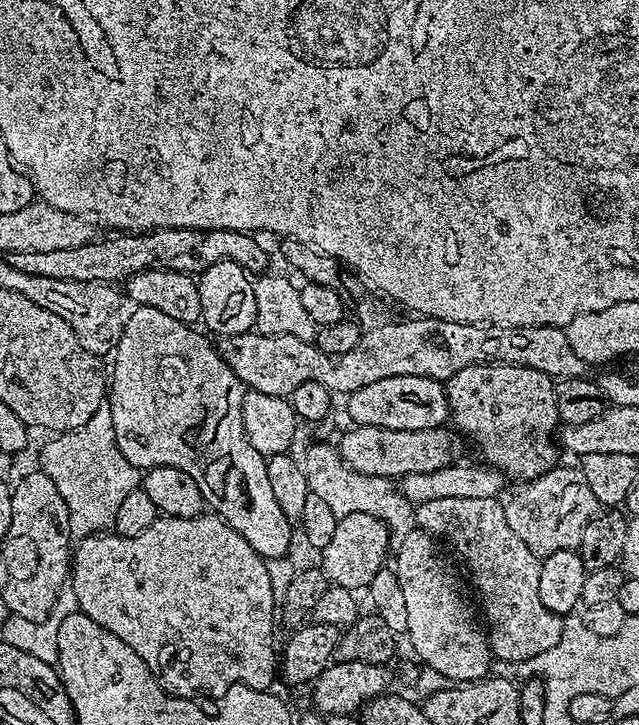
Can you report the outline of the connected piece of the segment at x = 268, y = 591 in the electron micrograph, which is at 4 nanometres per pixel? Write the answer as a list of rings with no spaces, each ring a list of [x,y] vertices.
[[[205,514],[194,518],[174,518],[173,516],[160,516],[146,530],[146,534],[138,534],[134,538],[117,536],[115,534],[97,534],[88,536],[79,541],[75,547],[72,563],[70,565],[70,583],[76,595],[76,607],[85,612],[98,626],[110,630],[110,634],[122,638],[142,662],[146,662],[157,682],[169,692],[171,696],[180,696],[183,700],[199,701],[200,696],[216,696],[223,698],[235,684],[245,684],[259,692],[271,689],[272,679],[278,676],[278,644],[276,648],[276,624],[278,628],[278,592],[272,589],[272,576],[268,573],[269,561],[258,555],[254,546],[238,534],[224,520],[215,514]]]

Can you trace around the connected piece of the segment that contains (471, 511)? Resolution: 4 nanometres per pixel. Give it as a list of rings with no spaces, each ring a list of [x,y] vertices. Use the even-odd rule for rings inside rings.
[[[434,498],[434,502],[415,505],[415,510],[416,527],[434,538],[445,536],[460,555],[459,563],[468,567],[484,607],[488,645],[497,661],[515,666],[546,654],[550,646],[558,646],[565,617],[546,610],[538,594],[541,557],[535,556],[530,546],[510,530],[504,504],[499,499]]]

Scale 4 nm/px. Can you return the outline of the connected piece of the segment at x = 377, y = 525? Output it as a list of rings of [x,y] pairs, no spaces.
[[[346,514],[339,517],[334,526],[334,535],[324,548],[319,549],[319,571],[328,577],[329,581],[338,588],[361,590],[368,588],[374,582],[378,570],[385,567],[390,556],[390,533],[388,528],[370,514]]]

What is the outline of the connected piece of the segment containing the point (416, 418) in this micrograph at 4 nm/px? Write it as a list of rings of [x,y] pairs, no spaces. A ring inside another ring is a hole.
[[[399,376],[398,378],[382,378],[382,382],[373,382],[370,386],[362,386],[362,390],[347,393],[348,416],[353,425],[382,426],[386,430],[426,430],[442,428],[449,423],[448,393],[445,385],[434,378],[414,378]]]

